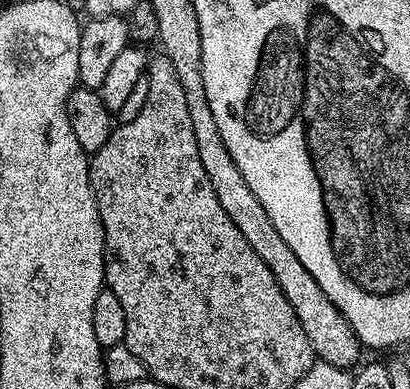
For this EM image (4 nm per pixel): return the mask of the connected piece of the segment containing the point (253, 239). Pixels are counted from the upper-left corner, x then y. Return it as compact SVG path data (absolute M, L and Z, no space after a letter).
M253 204L253 208L247 208L245 212L235 210L231 216L231 224L235 224L235 228L239 228L243 236L247 236L247 244L255 248L255 256L259 256L263 264L271 268L279 288L283 288L283 296L287 296L287 304L295 308L295 316L303 324L303 332L307 332L307 340L311 340L314 355L327 364L346 368L356 367L357 357L363 353L360 340L355 336L351 324L347 324L347 320L339 312L339 308L335 308L335 304L327 300L327 292L323 292L323 288L315 284L315 276L311 276L311 272L303 268L299 256L291 252L287 240L279 236L275 224L271 224L271 216L267 216L267 208L259 208L259 204Z

